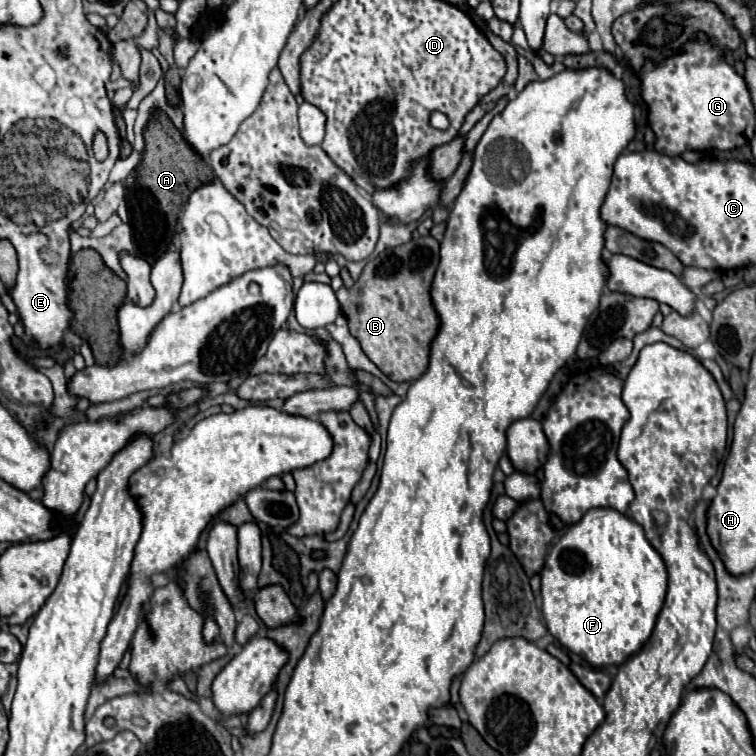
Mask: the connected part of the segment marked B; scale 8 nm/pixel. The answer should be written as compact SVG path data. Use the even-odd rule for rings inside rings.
M432 235L384 251L368 261L360 279L350 287L350 303L344 307L350 333L392 381L414 381L428 369L430 343L440 327L430 297L438 251L440 243Z

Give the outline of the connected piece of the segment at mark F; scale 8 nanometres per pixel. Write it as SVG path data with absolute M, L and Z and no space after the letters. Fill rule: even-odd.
M590 509L576 525L572 525L548 551L546 561L544 561L544 569L542 569L542 615L546 613L546 627L548 631L562 643L562 647L566 647L570 653L582 657L584 661L592 663L592 665L622 665L630 655L634 655L636 651L640 651L644 647L644 643L650 639L650 633L654 629L656 617L662 609L664 603L664 595L666 595L666 583L668 583L668 575L666 575L666 565L662 561L662 557L658 555L658 551L648 543L648 539L644 537L642 527L628 519L626 515L622 515L616 509Z

